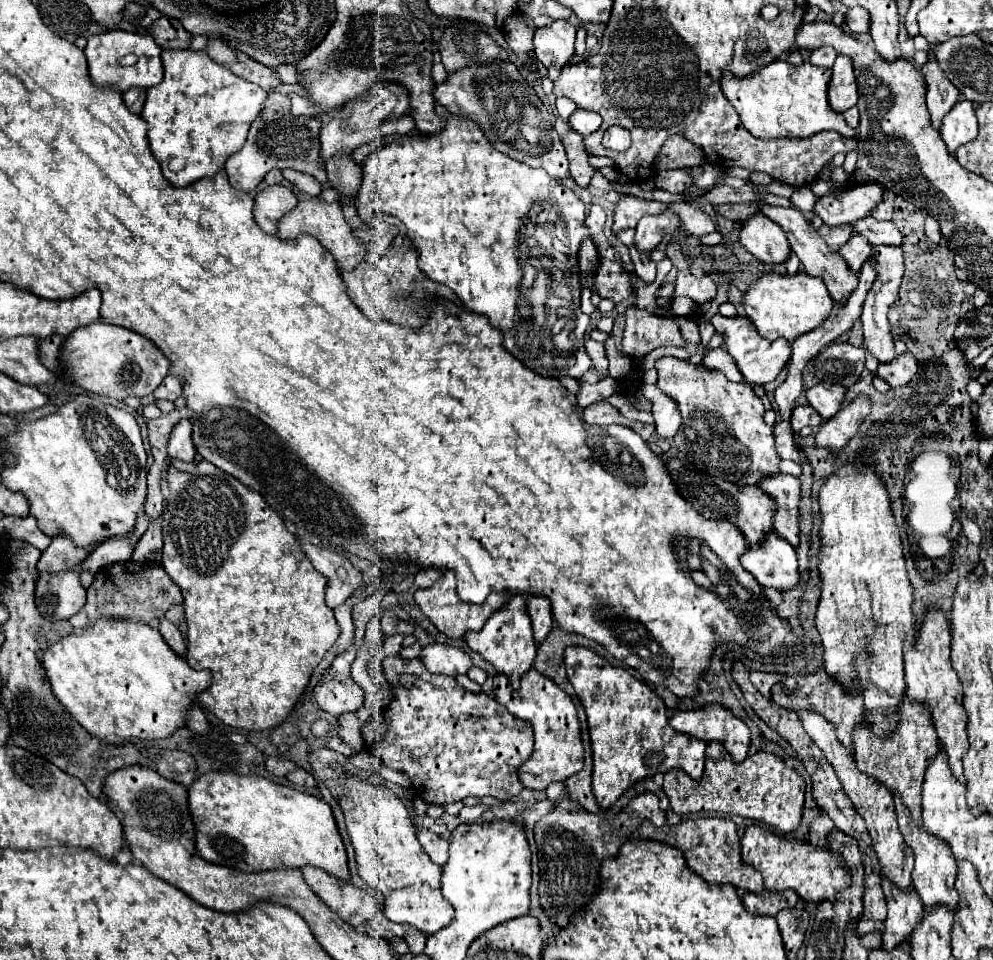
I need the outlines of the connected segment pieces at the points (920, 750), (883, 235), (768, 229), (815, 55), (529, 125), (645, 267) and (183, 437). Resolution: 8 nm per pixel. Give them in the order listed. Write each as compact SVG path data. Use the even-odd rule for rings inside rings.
M903 697L899 703L899 711L901 711L899 727L891 735L887 735L883 741L875 739L875 735L871 735L871 729L867 727L865 721L861 721L859 727L855 727L855 761L857 761L857 767L861 773L883 783L893 795L899 795L903 805L911 811L913 823L917 827L923 827L923 823L921 823L921 785L923 785L923 777L925 777L929 763L937 757L939 741L937 741L935 729L931 727L931 715L927 715L927 711L923 711L923 707L915 707L915 703L911 703L911 699Z
M867 217L867 219L855 221L853 227L855 227L855 233L865 235L873 247L877 245L899 247L901 245L901 233L893 221L877 221L875 217Z
M753 215L741 225L741 245L761 263L783 263L791 255L785 231L765 215Z
M825 45L825 47L819 47L811 53L810 62L813 65L821 65L821 67L833 67L835 57L837 57L837 51L833 47Z
M511 61L491 63L491 67L465 67L435 87L435 99L451 111L451 115L477 123L487 139L505 155L529 161L531 167L543 167L553 179L563 181L569 177L569 161L561 139L553 129L549 111Z
M640 252L639 257L633 257L633 265L635 265L635 275L639 279L643 279L645 283L653 283L655 281L655 263L650 259L651 252Z
M181 419L175 425L175 429L171 431L171 437L169 437L167 451L175 459L193 461L195 445L193 445L193 439L191 439L191 421L189 419Z

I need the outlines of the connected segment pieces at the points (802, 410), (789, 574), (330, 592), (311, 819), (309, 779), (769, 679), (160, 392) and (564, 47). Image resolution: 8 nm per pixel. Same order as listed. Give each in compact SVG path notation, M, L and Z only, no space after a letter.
M803 403L803 405L797 405L793 407L793 415L791 415L791 425L795 431L803 429L803 427L819 427L823 419L819 419L819 413L809 405L809 403Z
M773 533L767 535L767 543L763 543L763 547L749 547L741 557L741 565L763 587L787 591L799 583L795 547L791 547L785 539L775 537Z
M303 543L303 551L307 553L313 567L321 571L329 581L325 589L325 601L331 609L345 603L345 599L349 599L353 591L363 585L363 575L331 547Z
M207 773L189 787L195 819L195 845L205 861L245 873L301 869L313 865L337 879L349 879L347 853L331 807L303 791L277 785L257 775Z
M295 769L293 773L287 775L287 779L291 783L295 783L295 785L301 785L301 787L315 787L317 785L315 777L309 771L305 771L305 769Z
M751 673L751 683L767 699L771 699L771 687L775 683L781 683L781 681L783 681L783 675L775 675L775 673Z
M167 375L167 377L161 381L161 385L153 391L153 397L155 397L155 399L175 401L175 399L181 395L181 391L183 391L181 381L175 379L175 377L171 377L171 375Z
M553 21L551 25L535 31L535 55L549 69L549 79L553 82L559 77L561 67L575 53L575 31L577 27L569 21Z

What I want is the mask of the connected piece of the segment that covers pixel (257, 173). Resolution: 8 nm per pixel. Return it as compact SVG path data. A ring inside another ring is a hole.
M271 95L265 109L251 123L245 145L227 159L225 173L235 189L253 191L271 169L295 169L295 171L315 177L319 183L327 181L325 167L319 163L321 119L319 117L295 117L295 115L291 115L291 111L287 111L287 107L289 107L289 99L285 95ZM273 99L279 101L277 107L273 107L273 103L271 103ZM305 165L307 165L307 169L305 169Z

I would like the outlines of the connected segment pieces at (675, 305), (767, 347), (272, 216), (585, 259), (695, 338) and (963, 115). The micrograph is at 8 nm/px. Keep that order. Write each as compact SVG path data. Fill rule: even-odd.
M675 297L671 303L671 311L675 315L691 315L693 311L697 311L697 303L689 297Z
M715 315L715 329L719 333L725 333L725 349L737 361L739 371L743 373L743 377L745 377L745 381L749 385L771 383L773 379L777 379L777 375L783 371L783 367L791 359L791 345L789 345L789 341L785 341L785 339L769 341L769 339L761 337L757 333L755 325L749 319L745 319L745 317L727 319L727 317L721 317L721 315Z
M271 185L255 197L255 207L253 207L255 221L265 233L277 233L277 225L281 217L293 211L297 203L299 199L289 187Z
M587 237L579 249L579 269L581 269L581 275L585 275L585 271L593 269L599 265L599 259L597 259L597 249L593 245L593 241Z
M679 317L679 325L681 325L681 333L683 333L683 337L687 339L687 341L691 341L691 343L701 343L701 335L699 335L699 327L695 325L695 321L691 321L691 319L681 319Z
M961 99L949 115L943 119L941 137L947 145L947 151L955 155L957 147L965 145L967 141L973 141L977 137L977 119L975 119L975 107L971 101Z

